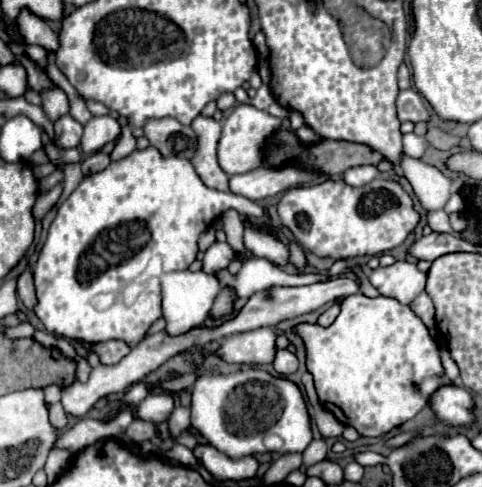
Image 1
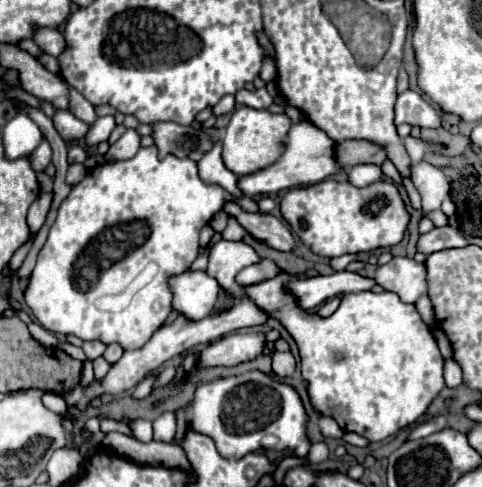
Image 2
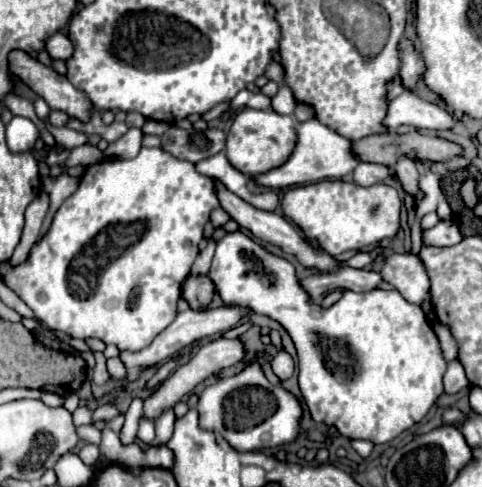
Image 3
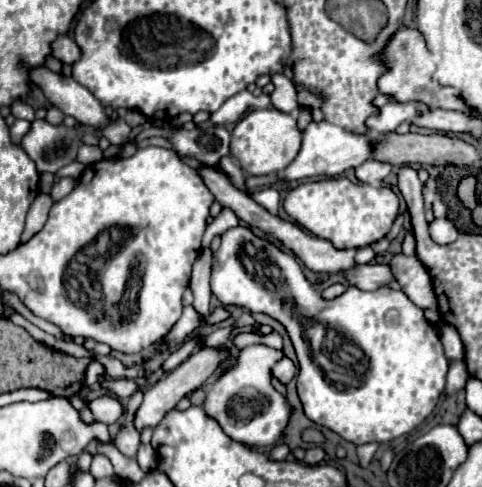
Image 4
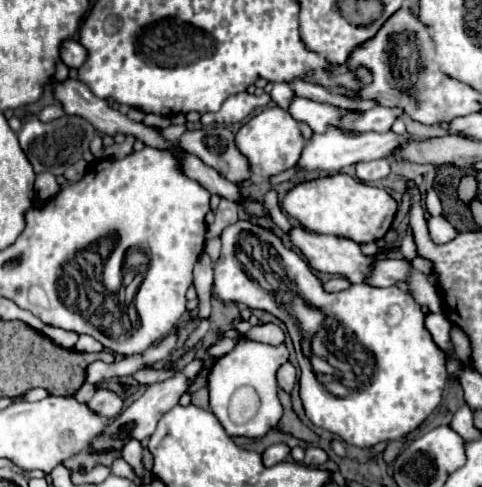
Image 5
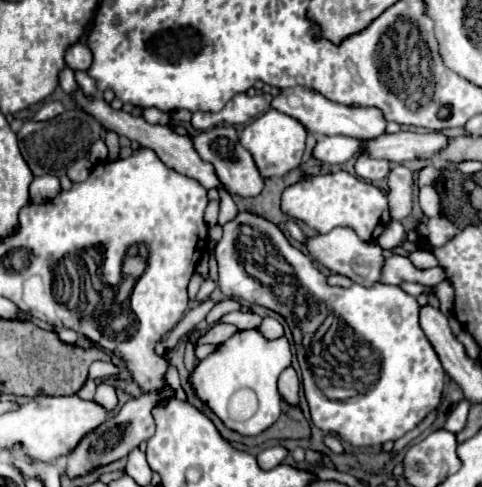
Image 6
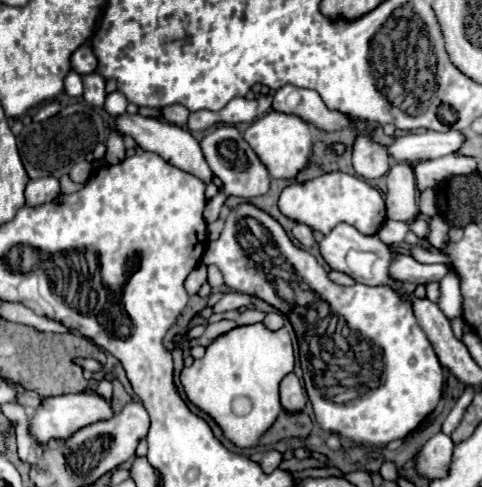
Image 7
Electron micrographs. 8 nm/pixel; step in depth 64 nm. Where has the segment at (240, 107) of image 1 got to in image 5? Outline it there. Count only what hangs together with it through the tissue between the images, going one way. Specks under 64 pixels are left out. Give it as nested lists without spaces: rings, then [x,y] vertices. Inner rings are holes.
[[[274,106],[274,108],[264,108],[256,116],[252,116],[236,132],[236,146],[246,156],[252,176],[270,178],[278,172],[292,168],[298,162],[300,152],[304,148],[304,136],[298,128],[298,122],[292,118],[292,114],[288,110]]]

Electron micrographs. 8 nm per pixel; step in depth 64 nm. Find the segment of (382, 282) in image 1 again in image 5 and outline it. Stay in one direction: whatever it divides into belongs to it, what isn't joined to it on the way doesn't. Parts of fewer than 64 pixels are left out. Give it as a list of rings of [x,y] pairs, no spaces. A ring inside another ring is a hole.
[[[410,268],[410,274],[408,274],[406,284],[408,284],[408,288],[410,288],[412,298],[414,298],[420,306],[426,306],[430,312],[442,312],[442,300],[440,300],[440,296],[438,296],[438,290],[436,290],[436,286],[428,280],[426,274]]]

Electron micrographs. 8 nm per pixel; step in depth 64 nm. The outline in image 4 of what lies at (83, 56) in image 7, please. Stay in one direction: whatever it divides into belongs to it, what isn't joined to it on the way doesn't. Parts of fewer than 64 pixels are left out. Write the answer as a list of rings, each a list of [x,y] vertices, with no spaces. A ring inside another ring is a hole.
[[[64,34],[52,42],[52,56],[64,64],[74,64],[80,58],[80,48],[70,36]]]

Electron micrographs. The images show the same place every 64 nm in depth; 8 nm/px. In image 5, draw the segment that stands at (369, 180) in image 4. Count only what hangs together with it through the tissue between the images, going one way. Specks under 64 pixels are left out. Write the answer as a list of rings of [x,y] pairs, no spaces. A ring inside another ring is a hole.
[[[372,160],[356,164],[356,176],[362,182],[378,182],[390,174],[390,160]]]

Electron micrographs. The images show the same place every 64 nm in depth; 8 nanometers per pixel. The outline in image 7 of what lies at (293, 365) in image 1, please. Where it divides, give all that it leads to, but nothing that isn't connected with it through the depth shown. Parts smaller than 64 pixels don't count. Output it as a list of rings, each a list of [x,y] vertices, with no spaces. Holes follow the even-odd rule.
[[[294,372],[284,376],[280,382],[280,402],[288,412],[300,412],[306,404],[306,392]]]

